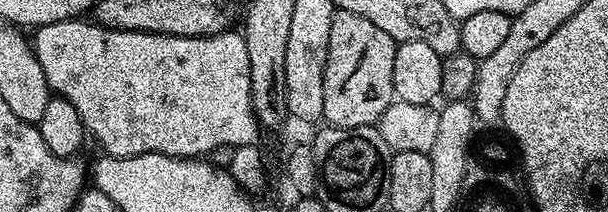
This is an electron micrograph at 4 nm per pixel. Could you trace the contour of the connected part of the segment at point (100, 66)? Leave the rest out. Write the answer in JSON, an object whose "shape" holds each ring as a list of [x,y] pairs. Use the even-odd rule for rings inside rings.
{"shape":[[[74,18],[60,20],[54,24],[44,24],[32,33],[31,43],[33,53],[39,58],[39,66],[43,66],[43,74],[47,78],[50,89],[78,111],[86,133],[92,139],[94,136],[105,147],[102,149],[108,155],[138,156],[144,152],[158,152],[168,156],[197,158],[205,154],[201,152],[213,152],[216,148],[225,147],[225,149],[235,149],[239,146],[257,144],[259,140],[257,138],[259,125],[257,116],[253,113],[253,99],[251,98],[251,66],[247,58],[247,42],[240,31],[233,31],[216,32],[213,36],[162,36],[160,32],[128,32],[127,30],[104,28],[103,25],[92,19]]]}

